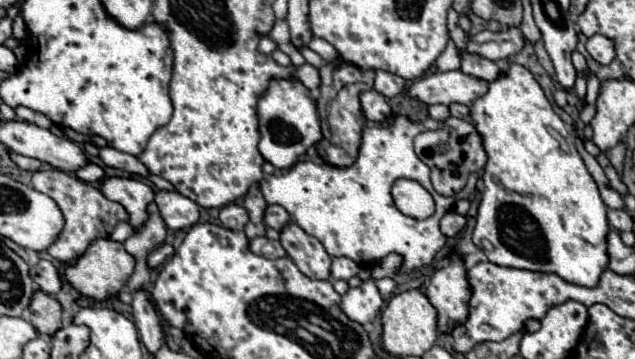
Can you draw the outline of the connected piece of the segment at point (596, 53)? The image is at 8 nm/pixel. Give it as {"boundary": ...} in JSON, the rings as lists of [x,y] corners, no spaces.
{"boundary":[[[593,35],[589,41],[587,41],[587,51],[589,55],[601,63],[601,65],[609,65],[611,59],[615,57],[615,47],[613,47],[613,41],[603,37],[603,35]]]}

